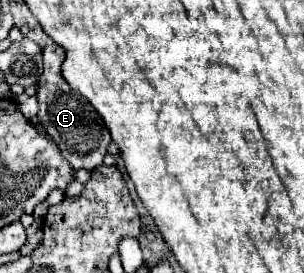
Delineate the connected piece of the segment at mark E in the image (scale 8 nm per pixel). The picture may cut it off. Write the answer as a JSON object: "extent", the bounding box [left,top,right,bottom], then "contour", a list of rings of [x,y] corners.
{"extent":[38,43,112,169],"contour":[[[50,43],[42,49],[44,55],[44,73],[38,83],[38,119],[44,125],[48,137],[58,145],[62,157],[74,167],[74,169],[88,169],[102,165],[106,147],[112,141],[110,133],[102,121],[102,117],[94,111],[94,107],[80,95],[74,95],[70,85],[64,81],[60,73],[60,65],[64,61],[64,51],[56,43]]]}

